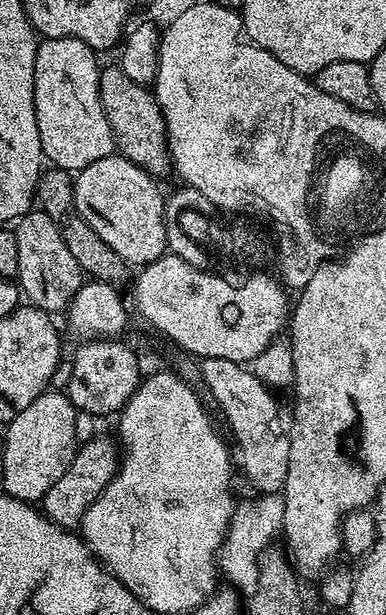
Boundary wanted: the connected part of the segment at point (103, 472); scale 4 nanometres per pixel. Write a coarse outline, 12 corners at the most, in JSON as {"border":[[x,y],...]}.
{"border":[[112,440],[79,445],[70,470],[46,490],[42,511],[76,530],[116,477]]}

